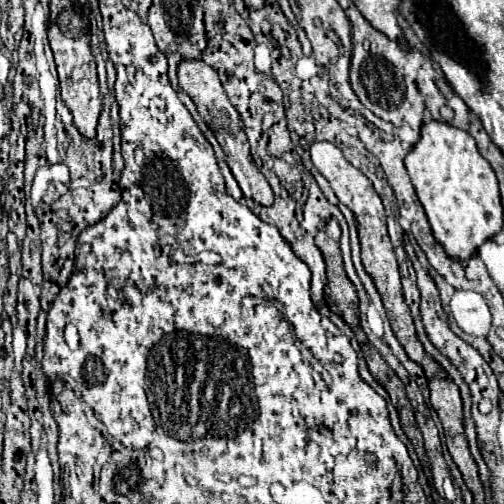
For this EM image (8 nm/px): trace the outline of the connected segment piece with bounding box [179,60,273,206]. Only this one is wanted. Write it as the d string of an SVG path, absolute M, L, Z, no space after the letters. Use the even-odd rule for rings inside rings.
M183 60L179 64L179 86L193 98L197 112L201 114L201 118L205 120L205 124L211 128L211 132L215 134L217 142L221 144L221 148L227 154L227 164L235 176L244 196L255 200L257 204L269 206L273 204L273 192L269 182L265 180L265 176L259 172L259 168L255 166L251 154L249 154L249 142L247 136L243 132L243 124L241 124L241 116L239 112L233 108L233 104L229 102L215 70L211 66L207 66L203 60Z

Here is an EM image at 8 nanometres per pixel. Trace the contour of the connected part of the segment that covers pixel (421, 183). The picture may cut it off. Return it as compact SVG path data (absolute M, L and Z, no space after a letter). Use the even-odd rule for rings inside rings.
M431 120L421 126L421 138L405 156L405 168L425 210L435 240L449 258L469 260L481 244L503 228L499 186L493 168L477 152L469 132Z

